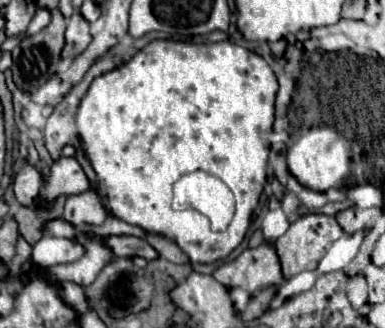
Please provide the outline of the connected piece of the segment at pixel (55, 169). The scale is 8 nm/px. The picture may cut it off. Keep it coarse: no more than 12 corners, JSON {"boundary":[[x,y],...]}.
{"boundary":[[61,157],[51,167],[41,199],[89,189],[75,157]]}

